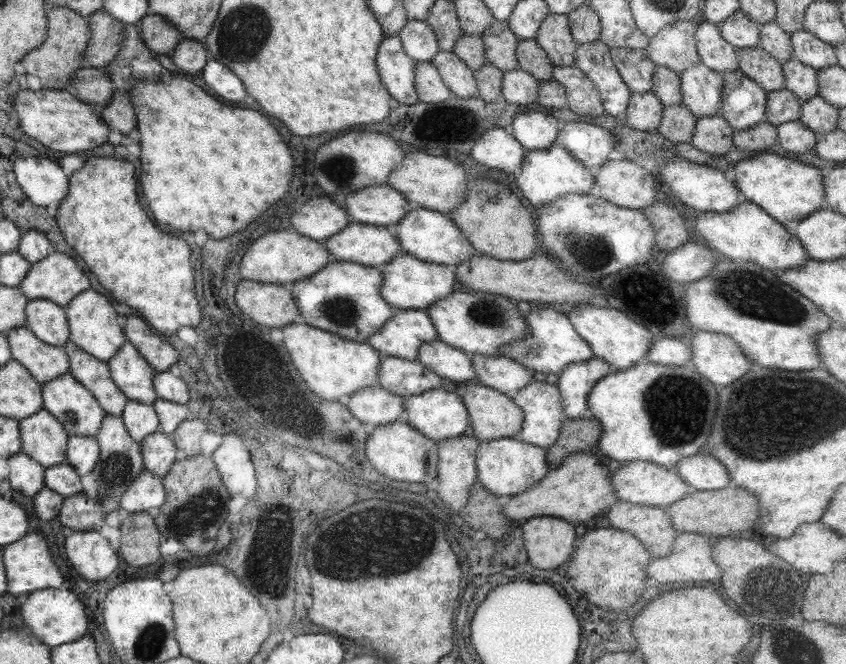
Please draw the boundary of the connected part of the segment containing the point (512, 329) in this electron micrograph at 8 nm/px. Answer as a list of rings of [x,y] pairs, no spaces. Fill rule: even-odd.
[[[453,290],[442,300],[437,300],[427,307],[425,312],[435,328],[437,339],[468,356],[477,353],[498,356],[496,352],[499,347],[525,336],[527,327],[525,318],[521,318],[515,302],[491,292]]]

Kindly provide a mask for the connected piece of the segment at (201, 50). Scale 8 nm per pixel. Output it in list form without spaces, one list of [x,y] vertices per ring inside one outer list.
[[[185,38],[178,41],[169,56],[181,75],[188,72],[201,72],[209,59],[208,50],[203,42]]]

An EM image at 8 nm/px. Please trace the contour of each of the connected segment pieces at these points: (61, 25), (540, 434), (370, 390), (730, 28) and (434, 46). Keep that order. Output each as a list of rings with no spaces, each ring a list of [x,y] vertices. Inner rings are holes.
[[[52,7],[46,11],[47,37],[39,47],[29,51],[20,60],[25,73],[37,76],[43,82],[42,88],[67,88],[71,75],[81,68],[81,57],[91,36],[87,18],[78,15],[67,7]]]
[[[536,377],[512,393],[510,399],[523,412],[523,424],[516,438],[543,450],[551,446],[557,440],[565,418],[556,385]]]
[[[378,384],[365,387],[349,395],[347,410],[361,424],[379,426],[403,419],[403,398],[381,388]]]
[[[735,11],[721,21],[718,28],[723,40],[737,50],[755,47],[758,44],[759,26],[749,20],[741,11]]]
[[[408,20],[397,35],[405,54],[415,62],[430,62],[439,51],[436,36],[426,21]]]

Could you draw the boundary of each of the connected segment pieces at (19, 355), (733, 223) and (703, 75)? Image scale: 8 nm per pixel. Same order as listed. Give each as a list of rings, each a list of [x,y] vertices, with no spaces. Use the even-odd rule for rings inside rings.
[[[26,327],[12,329],[4,336],[10,345],[10,358],[29,370],[40,385],[69,372],[63,347],[43,344]]]
[[[742,199],[735,205],[735,209],[729,212],[699,212],[697,214],[701,216],[695,220],[695,230],[691,232],[699,232],[707,240],[707,246],[713,246],[713,250],[717,250],[719,254],[731,260],[737,260],[737,258],[747,260],[747,262],[753,262],[757,266],[774,271],[801,267],[809,259],[807,252],[803,250],[803,246],[799,244],[799,240],[791,233],[789,227],[778,223],[759,206],[747,200]]]
[[[695,64],[679,74],[682,104],[698,119],[719,114],[722,100],[723,78],[721,73]]]

